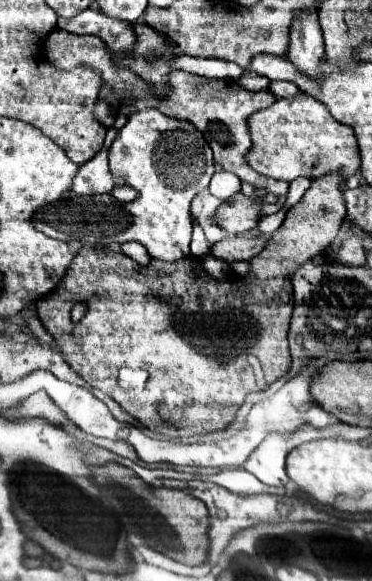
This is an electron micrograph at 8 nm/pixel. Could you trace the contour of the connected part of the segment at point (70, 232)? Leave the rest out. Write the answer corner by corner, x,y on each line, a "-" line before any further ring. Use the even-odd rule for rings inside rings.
143,109
131,115
125,127
119,131
117,139
109,149
109,169
113,175
121,177
125,183
131,183
137,189
137,199
123,205
123,213
115,211
111,205
111,219
107,215
99,215
99,219
87,219
87,211
83,211
83,219
79,215
71,215
71,199
59,199
55,203
47,203
35,211
31,219
35,229
61,239
61,241
87,241
91,245
109,245
109,243
127,243
137,241
141,243
153,259
161,261
179,261
191,255
189,241
191,241
191,199
209,187
209,191
227,201
231,195
241,192
251,199
259,199
263,203
275,204
277,197
267,194
259,197
255,188
239,181
239,177
213,169
213,153
203,135
187,121
177,121
161,115
155,109
-
211,181
211,185
209,185
-
121,215
121,219
117,219

